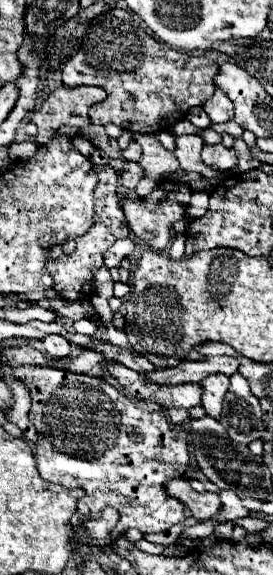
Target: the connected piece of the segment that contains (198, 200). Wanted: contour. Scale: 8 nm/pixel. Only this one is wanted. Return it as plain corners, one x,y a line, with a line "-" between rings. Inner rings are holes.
194,192
192,200
188,204
188,216
200,216
208,208
208,194
206,192

